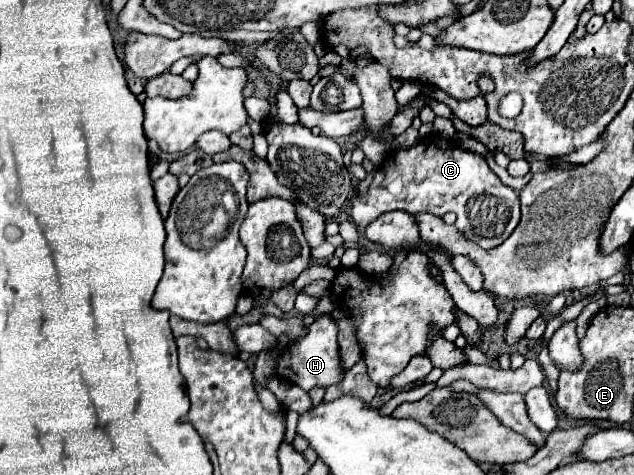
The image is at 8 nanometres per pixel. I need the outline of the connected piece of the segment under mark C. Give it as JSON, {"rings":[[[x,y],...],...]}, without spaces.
{"rings":[[[437,133],[421,137],[417,145],[399,149],[383,161],[367,193],[351,199],[351,219],[357,227],[365,229],[379,215],[395,211],[395,207],[405,207],[401,211],[411,215],[433,213],[437,217],[453,211],[457,215],[457,229],[483,249],[501,245],[519,223],[517,193],[501,183],[481,155],[465,151]]]}

